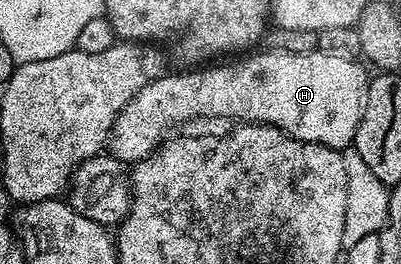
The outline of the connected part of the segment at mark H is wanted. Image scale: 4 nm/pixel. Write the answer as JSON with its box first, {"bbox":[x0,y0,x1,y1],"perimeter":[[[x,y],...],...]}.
{"bbox":[108,49,370,165],"perimeter":[[[264,49],[261,55],[248,53],[231,61],[220,61],[217,67],[204,65],[201,71],[184,71],[181,75],[165,73],[147,85],[122,109],[114,121],[108,140],[110,155],[124,165],[135,165],[152,154],[164,142],[175,123],[217,115],[220,119],[236,119],[240,123],[266,123],[278,127],[290,137],[303,143],[317,143],[343,152],[356,142],[356,130],[364,112],[370,75],[364,72],[363,62],[346,57],[330,57],[319,49],[310,53],[290,53]]]}

